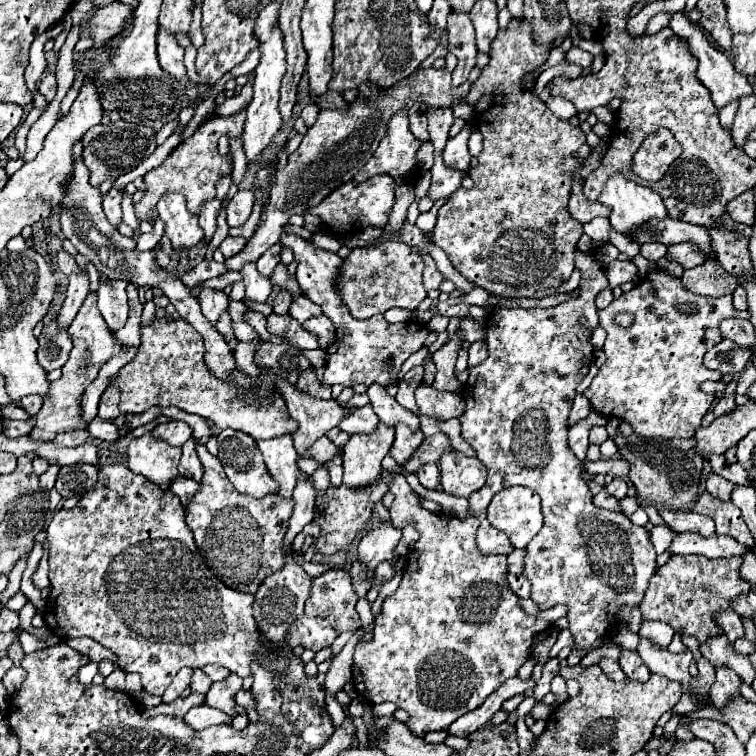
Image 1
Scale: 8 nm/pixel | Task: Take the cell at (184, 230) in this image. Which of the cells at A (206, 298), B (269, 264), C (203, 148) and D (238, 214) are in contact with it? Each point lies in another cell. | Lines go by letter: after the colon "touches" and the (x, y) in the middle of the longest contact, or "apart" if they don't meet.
A: apart
B: apart
C: touches (184, 200)
D: apart

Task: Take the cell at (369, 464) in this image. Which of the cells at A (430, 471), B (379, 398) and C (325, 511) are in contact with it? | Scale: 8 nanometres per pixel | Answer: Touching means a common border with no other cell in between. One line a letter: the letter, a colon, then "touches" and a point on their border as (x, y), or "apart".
A: apart
B: touches (386, 423)
C: touches (360, 488)

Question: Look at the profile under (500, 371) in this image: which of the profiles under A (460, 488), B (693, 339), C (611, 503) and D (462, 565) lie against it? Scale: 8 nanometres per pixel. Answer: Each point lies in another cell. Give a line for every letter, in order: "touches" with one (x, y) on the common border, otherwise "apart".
A: touches (485, 478)
B: touches (598, 316)
C: touches (600, 507)
D: touches (555, 604)

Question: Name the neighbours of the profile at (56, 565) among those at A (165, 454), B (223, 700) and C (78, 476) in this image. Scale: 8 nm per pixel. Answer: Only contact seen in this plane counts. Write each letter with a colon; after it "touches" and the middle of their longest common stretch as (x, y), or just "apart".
A: touches (147, 478)
B: touches (237, 675)
C: touches (93, 485)

